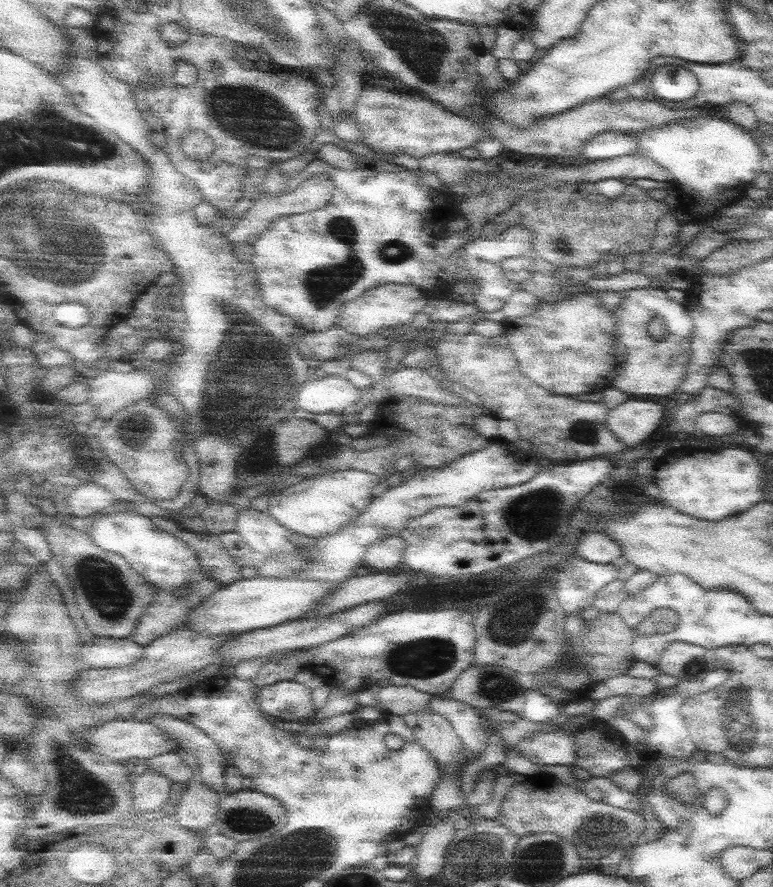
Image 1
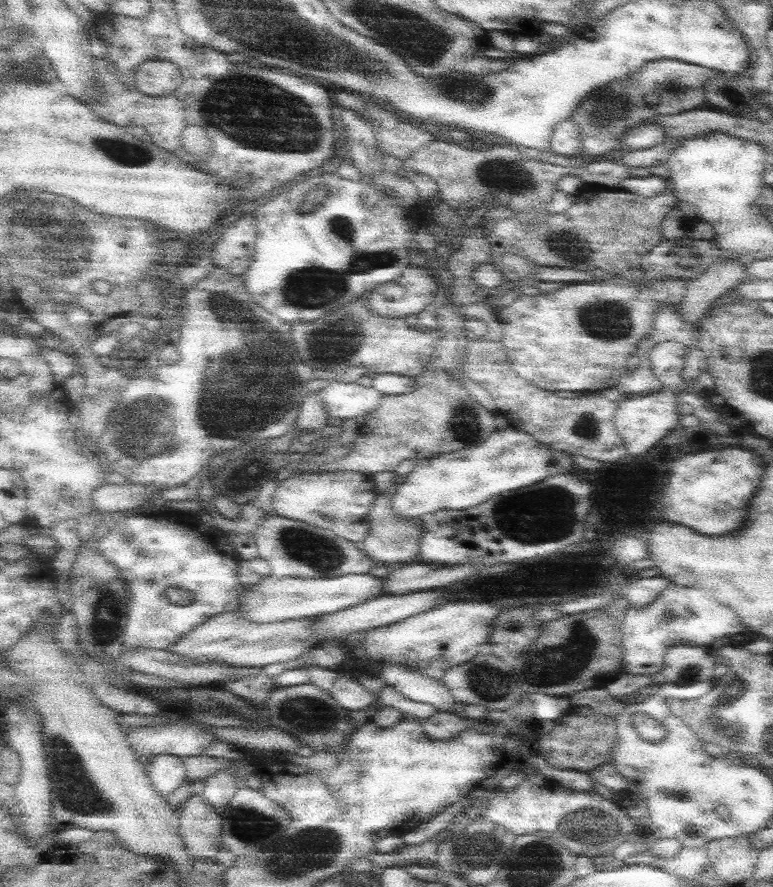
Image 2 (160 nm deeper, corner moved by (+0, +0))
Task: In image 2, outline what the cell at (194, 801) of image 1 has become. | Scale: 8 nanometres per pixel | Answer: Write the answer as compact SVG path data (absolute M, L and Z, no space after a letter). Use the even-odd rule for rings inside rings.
M202 792L193 793L179 810L180 832L182 833L185 849L191 860L209 858L217 860L217 854L223 847L222 842L222 818L216 809L205 799Z

